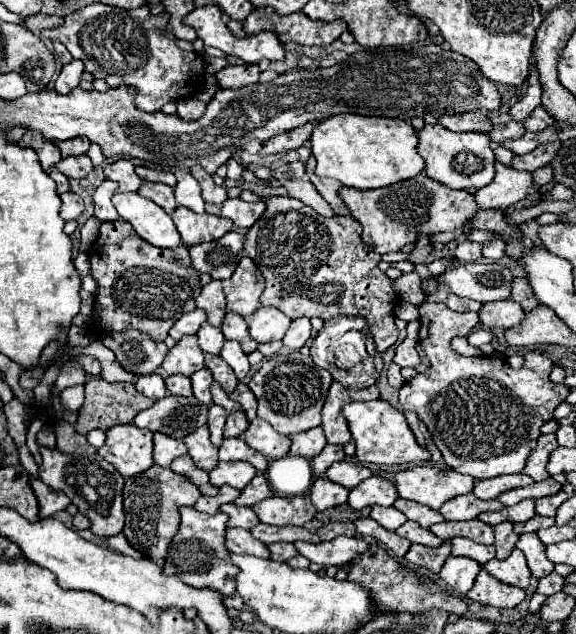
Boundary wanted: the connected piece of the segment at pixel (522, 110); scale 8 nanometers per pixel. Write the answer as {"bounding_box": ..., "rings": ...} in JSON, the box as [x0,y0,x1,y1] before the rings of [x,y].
{"bounding_box":[510,63,542,121],"rings":[[[536,63],[530,67],[530,77],[528,77],[528,91],[526,95],[510,109],[512,119],[524,121],[538,105],[542,103],[542,85],[540,85],[540,73],[536,69]]]}

